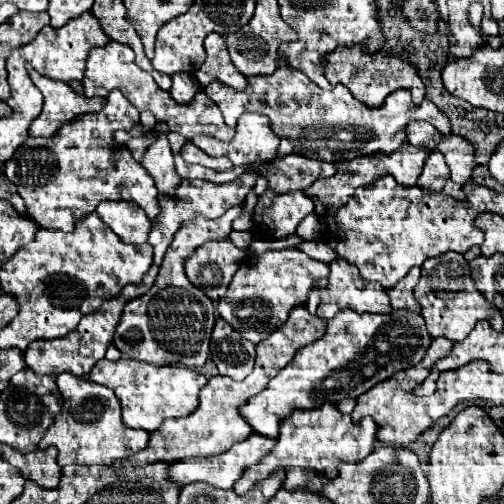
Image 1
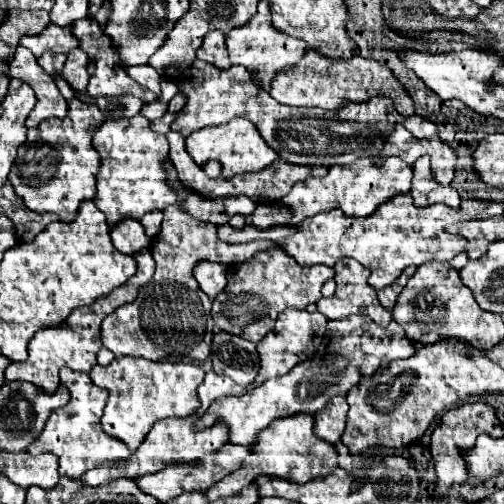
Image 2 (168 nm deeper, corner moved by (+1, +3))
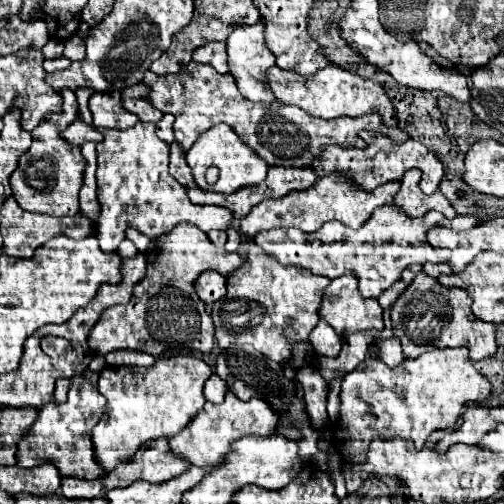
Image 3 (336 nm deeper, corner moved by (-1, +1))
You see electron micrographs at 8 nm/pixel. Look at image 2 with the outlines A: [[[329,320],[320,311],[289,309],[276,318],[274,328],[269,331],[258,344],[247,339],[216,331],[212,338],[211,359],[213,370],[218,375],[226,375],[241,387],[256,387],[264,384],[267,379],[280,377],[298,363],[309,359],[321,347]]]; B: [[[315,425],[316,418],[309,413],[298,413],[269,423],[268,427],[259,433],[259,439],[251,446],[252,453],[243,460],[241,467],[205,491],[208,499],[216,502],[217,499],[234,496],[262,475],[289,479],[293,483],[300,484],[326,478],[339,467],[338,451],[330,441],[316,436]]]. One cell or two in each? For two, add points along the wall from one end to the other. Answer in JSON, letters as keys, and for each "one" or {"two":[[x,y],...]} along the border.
{"A":{"two":[[256,344],[258,369],[251,384],[252,386]]},"B":"one"}

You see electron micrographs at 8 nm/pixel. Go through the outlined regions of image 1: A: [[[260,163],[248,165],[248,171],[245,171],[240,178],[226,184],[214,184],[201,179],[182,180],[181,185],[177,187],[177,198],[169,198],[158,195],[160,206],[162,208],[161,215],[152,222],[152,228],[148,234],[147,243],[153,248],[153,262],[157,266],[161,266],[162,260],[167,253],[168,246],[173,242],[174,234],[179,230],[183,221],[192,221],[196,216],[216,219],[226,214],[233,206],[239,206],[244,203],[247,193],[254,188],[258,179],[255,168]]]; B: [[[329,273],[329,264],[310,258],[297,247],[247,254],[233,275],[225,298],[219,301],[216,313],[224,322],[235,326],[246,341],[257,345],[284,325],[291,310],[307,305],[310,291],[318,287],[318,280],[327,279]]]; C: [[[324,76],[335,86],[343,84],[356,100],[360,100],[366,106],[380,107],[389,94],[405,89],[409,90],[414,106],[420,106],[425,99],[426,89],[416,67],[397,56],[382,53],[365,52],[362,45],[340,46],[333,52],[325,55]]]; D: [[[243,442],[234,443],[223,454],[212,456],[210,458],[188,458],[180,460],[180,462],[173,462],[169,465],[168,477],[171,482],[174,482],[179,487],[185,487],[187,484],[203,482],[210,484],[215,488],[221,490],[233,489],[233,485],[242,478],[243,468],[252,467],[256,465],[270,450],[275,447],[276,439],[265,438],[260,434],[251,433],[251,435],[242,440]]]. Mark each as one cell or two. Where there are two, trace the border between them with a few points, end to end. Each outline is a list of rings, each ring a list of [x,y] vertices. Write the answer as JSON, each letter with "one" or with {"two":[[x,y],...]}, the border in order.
{"A":"one","B":"one","C":"one","D":"one"}

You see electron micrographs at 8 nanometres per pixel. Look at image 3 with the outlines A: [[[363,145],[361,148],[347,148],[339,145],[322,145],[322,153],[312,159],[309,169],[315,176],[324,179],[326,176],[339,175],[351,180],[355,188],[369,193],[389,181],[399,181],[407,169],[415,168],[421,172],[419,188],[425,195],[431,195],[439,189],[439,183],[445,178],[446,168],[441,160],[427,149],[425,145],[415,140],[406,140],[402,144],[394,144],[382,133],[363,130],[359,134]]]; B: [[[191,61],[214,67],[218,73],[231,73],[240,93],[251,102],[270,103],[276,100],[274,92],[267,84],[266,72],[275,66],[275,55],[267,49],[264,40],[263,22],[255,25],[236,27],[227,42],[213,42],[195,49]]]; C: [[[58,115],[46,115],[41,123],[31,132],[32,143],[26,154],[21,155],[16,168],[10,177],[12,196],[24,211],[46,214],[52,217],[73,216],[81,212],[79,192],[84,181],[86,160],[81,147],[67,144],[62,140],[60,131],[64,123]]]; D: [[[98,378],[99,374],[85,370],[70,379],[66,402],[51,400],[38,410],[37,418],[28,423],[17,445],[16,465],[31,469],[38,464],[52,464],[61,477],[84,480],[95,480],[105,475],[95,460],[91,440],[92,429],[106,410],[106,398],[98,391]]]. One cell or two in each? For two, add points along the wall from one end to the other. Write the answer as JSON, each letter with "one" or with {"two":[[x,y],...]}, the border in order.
{"A":"one","B":{"two":[[225,43],[226,62],[229,72]]},"C":"one","D":"one"}

